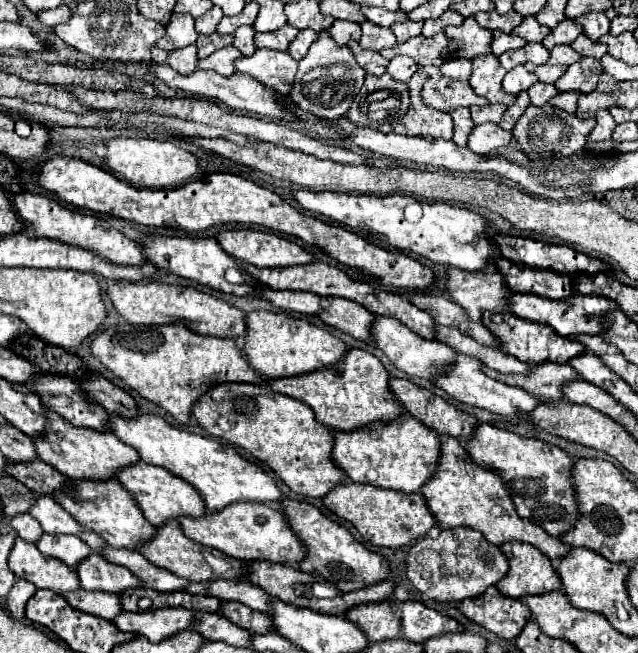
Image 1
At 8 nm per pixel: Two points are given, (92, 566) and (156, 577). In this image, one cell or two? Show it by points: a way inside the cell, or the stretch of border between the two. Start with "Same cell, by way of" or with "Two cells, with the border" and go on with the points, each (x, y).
Two cells, with the border (99, 553), (108, 562), (129, 568), (130, 572), (133, 572), (134, 576), (137, 576), (142, 581), (143, 587)

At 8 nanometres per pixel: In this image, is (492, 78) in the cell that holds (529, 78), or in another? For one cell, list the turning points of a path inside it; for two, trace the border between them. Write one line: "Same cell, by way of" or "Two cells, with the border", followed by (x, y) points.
Two cells, with the border (507, 71), (506, 75), (504, 76), (504, 80), (502, 80), (502, 88), (506, 92), (508, 92), (508, 94), (513, 94), (516, 97)

